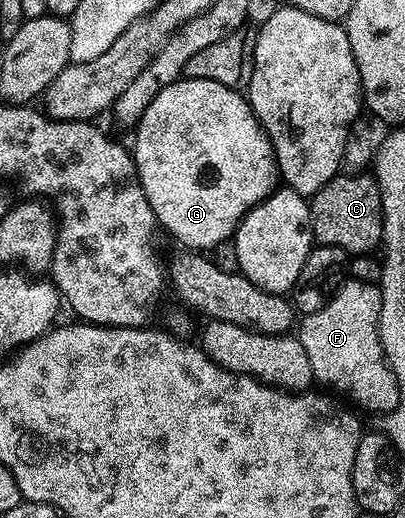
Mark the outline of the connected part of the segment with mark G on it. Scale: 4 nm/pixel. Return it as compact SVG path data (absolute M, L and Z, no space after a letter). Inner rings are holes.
M185 77L170 85L162 85L161 89L151 99L147 111L143 111L141 122L136 125L135 133L137 138L131 144L133 162L137 165L137 174L141 180L143 191L151 203L151 211L157 216L157 224L163 230L166 229L177 241L182 241L184 248L189 251L209 251L216 245L221 245L225 240L234 236L235 230L241 224L241 218L249 213L261 201L265 200L273 192L279 181L277 172L277 160L273 158L273 145L265 133L264 127L259 123L259 119L254 115L253 108L249 106L244 92L232 89L221 83L215 83L211 79L195 79Z

